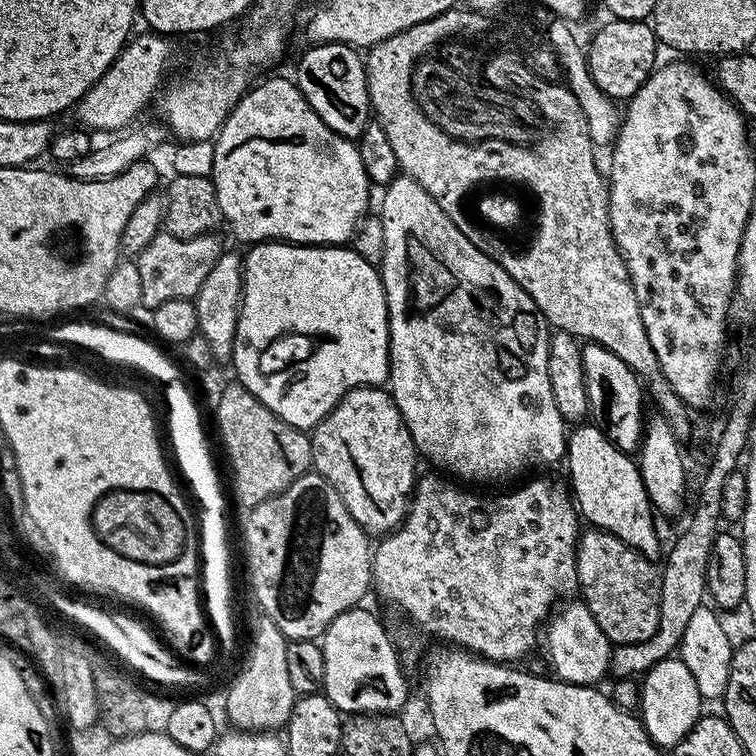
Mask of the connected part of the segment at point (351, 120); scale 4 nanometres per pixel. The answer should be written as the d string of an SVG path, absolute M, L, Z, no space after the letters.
M318 44L296 64L294 79L300 92L310 102L314 114L334 130L334 134L356 142L370 122L368 79L364 60L357 49L346 44Z

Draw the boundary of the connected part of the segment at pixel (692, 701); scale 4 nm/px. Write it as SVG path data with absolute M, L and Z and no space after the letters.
M679 658L658 661L643 674L638 716L657 748L671 750L678 742L682 742L682 738L686 738L686 734L690 734L692 727L701 718L700 704L702 705L702 697L697 683L694 682L694 674L686 670Z

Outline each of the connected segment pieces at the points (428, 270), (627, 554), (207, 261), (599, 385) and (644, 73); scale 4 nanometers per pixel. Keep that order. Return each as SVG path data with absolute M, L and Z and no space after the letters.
M400 174L383 189L384 201L380 204L378 215L382 222L382 231L386 233L386 254L378 265L380 281L384 283L384 293L388 303L388 378L392 401L398 406L402 418L416 443L417 453L433 460L440 469L453 477L465 476L468 480L500 480L503 476L512 476L515 472L524 472L527 468L536 468L539 464L556 464L566 456L566 421L558 414L554 402L554 390L550 390L550 338L552 332L548 319L534 306L534 298L502 270L497 260L491 260L442 210L442 206L414 178Z
M599 528L585 529L577 539L576 578L583 600L609 643L618 646L648 641L659 626L661 571L649 557Z
M161 231L154 242L150 242L150 246L146 246L146 250L142 250L142 254L134 260L142 280L140 304L151 310L162 306L162 302L170 302L170 298L195 298L198 290L202 290L202 281L206 279L206 274L210 274L214 262L218 262L220 257L222 245L218 237L219 235L209 234L183 240Z
M591 342L585 343L582 347L582 366L591 419L603 427L604 435L614 446L618 446L618 450L629 454L635 453L644 438L646 427L646 392L640 377L630 366L626 366L626 362L622 362L622 358L618 358L618 354L606 350L606 346Z
M612 18L609 21L609 24L604 24L597 30L592 45L590 43L587 45L588 69L598 86L598 90L606 93L611 100L627 102L632 99L634 93L644 85L648 75L657 67L656 48L658 49L658 41L656 32L652 29L651 23L644 20L617 20Z

